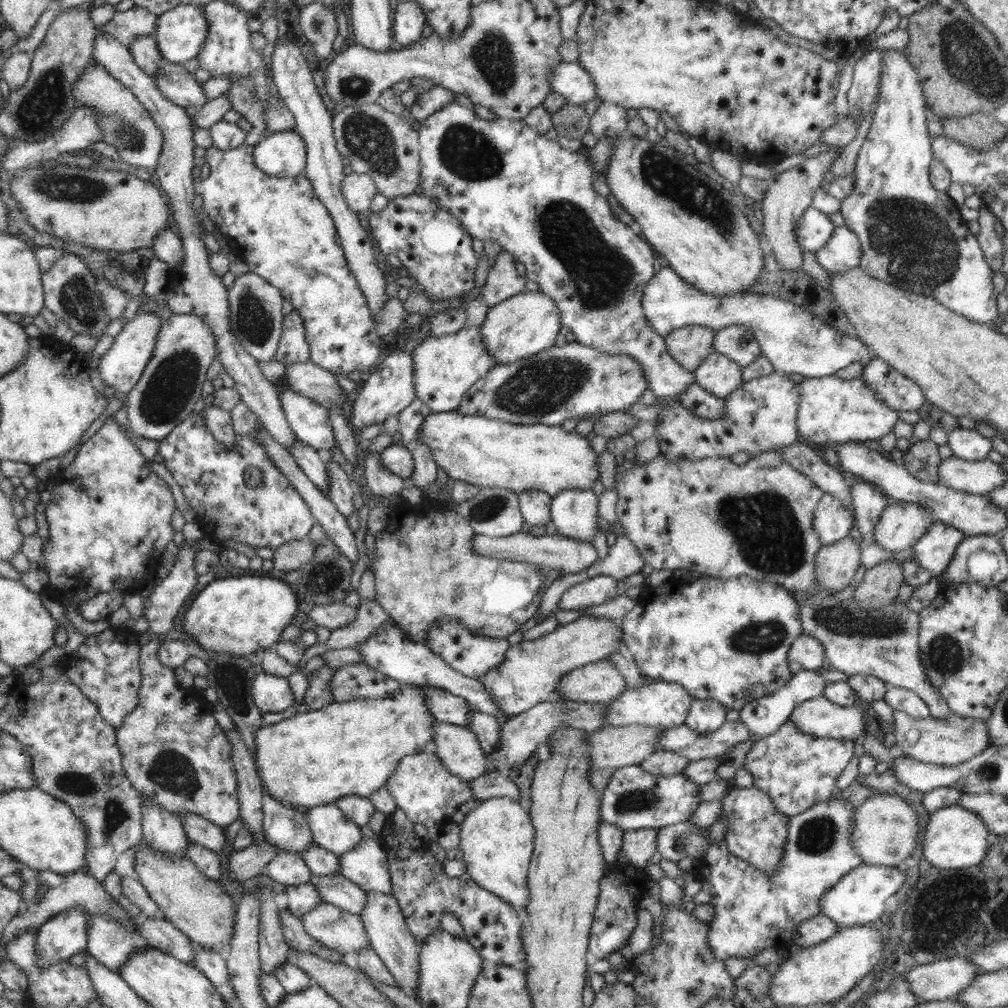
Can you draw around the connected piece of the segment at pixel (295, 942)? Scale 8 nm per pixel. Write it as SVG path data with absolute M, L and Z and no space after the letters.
M280 909L280 924L283 929L283 937L289 947L296 947L300 951L310 951L320 958L330 959L331 962L337 962L338 959L342 962L342 953L325 947L318 940L312 938L304 930L301 917L294 915L288 909Z

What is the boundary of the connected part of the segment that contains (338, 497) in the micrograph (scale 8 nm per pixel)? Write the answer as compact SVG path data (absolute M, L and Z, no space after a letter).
M326 455L328 465L329 500L337 507L337 510L344 516L349 517L357 510L353 504L353 496L359 487L352 482L344 470L334 462L329 455Z

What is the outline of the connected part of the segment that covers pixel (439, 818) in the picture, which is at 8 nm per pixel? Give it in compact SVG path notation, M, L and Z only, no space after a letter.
M420 752L404 756L396 767L385 784L394 797L396 808L402 809L414 824L424 824L431 842L438 842L444 850L459 849L462 821L481 803L478 797L474 797L470 781L451 774L436 753Z

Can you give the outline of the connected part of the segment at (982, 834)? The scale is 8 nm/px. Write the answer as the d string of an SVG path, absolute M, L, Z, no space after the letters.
M952 805L930 814L919 845L922 846L924 858L938 868L968 868L984 860L986 850L990 848L988 836L990 829L982 821L982 817L960 805Z

